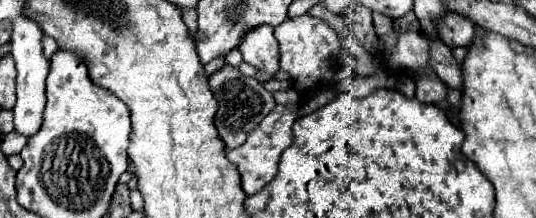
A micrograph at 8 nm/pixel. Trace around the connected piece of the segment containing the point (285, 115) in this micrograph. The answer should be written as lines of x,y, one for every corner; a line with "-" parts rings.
277,104
259,124
253,132
249,132
247,136
247,142
239,148
233,148
233,150
227,150
227,158
237,166
239,174
241,174
241,188
247,196
253,196
257,192
261,192
261,188
271,182
277,174
277,164
279,164
279,158
283,154
285,148
291,146
291,140
293,140
293,122
301,116
301,106
299,104
289,104
289,106
283,106
283,104

